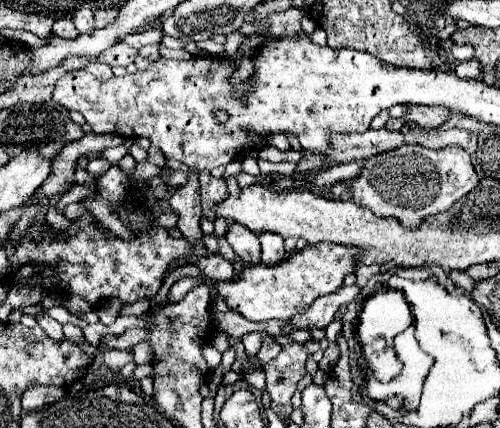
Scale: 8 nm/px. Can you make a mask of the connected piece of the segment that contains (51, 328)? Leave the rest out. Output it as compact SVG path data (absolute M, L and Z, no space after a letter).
M39 314L39 316L37 316L37 322L39 322L39 326L49 334L51 340L57 340L57 342L65 340L65 336L63 336L63 326L61 326L57 320L53 320L51 316Z

